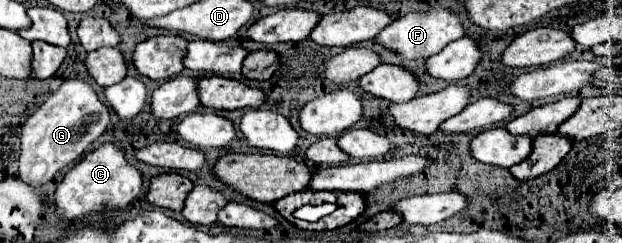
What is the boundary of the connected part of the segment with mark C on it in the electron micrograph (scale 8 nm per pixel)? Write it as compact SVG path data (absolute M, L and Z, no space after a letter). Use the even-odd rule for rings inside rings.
M106 142L94 152L86 154L72 170L66 172L64 180L58 184L56 190L56 204L58 216L76 220L90 212L100 212L104 204L108 210L126 208L142 190L142 172L126 160L126 148L114 142Z

